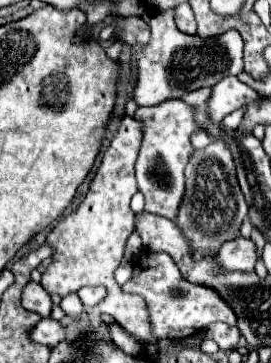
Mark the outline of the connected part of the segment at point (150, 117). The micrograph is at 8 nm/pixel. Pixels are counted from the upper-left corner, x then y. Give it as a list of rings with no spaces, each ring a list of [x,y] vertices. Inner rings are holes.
[[[171,99],[153,107],[139,107],[133,115],[143,123],[143,143],[135,163],[137,185],[145,197],[145,213],[153,213],[165,219],[175,219],[177,209],[185,193],[185,165],[193,153],[189,135],[201,131],[195,125],[195,109],[185,105],[181,99]]]

